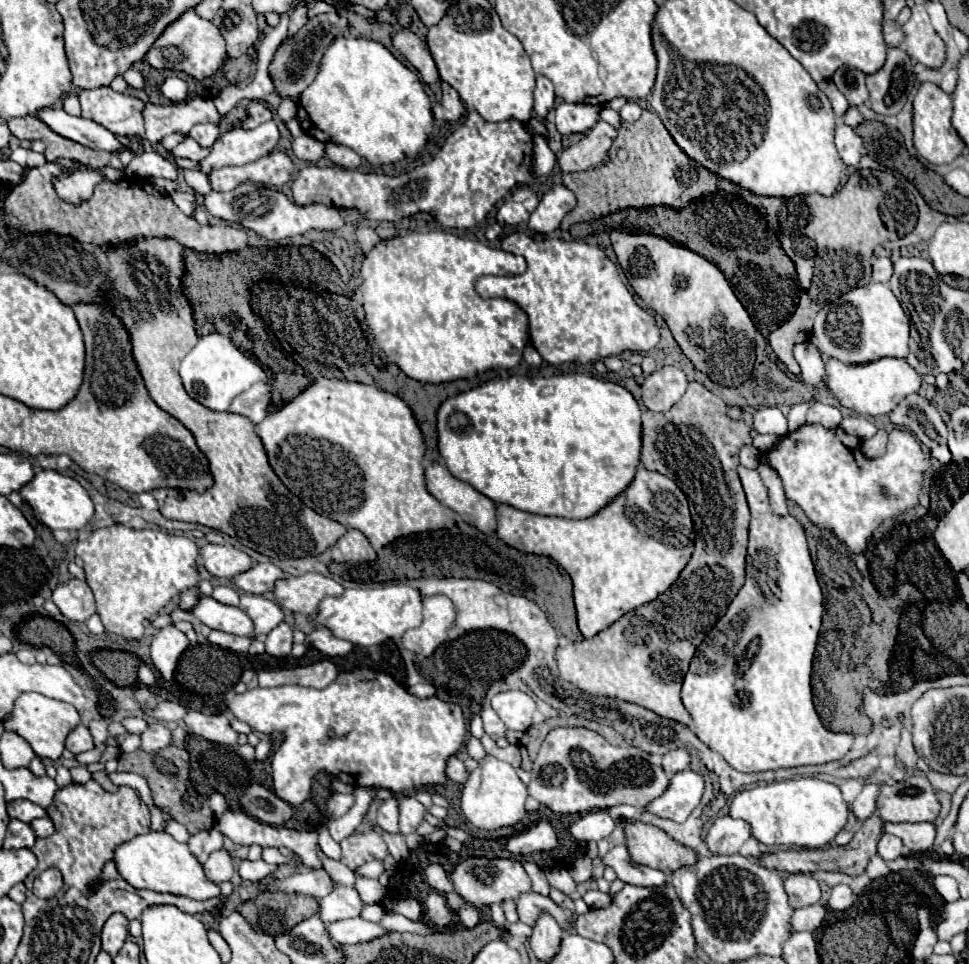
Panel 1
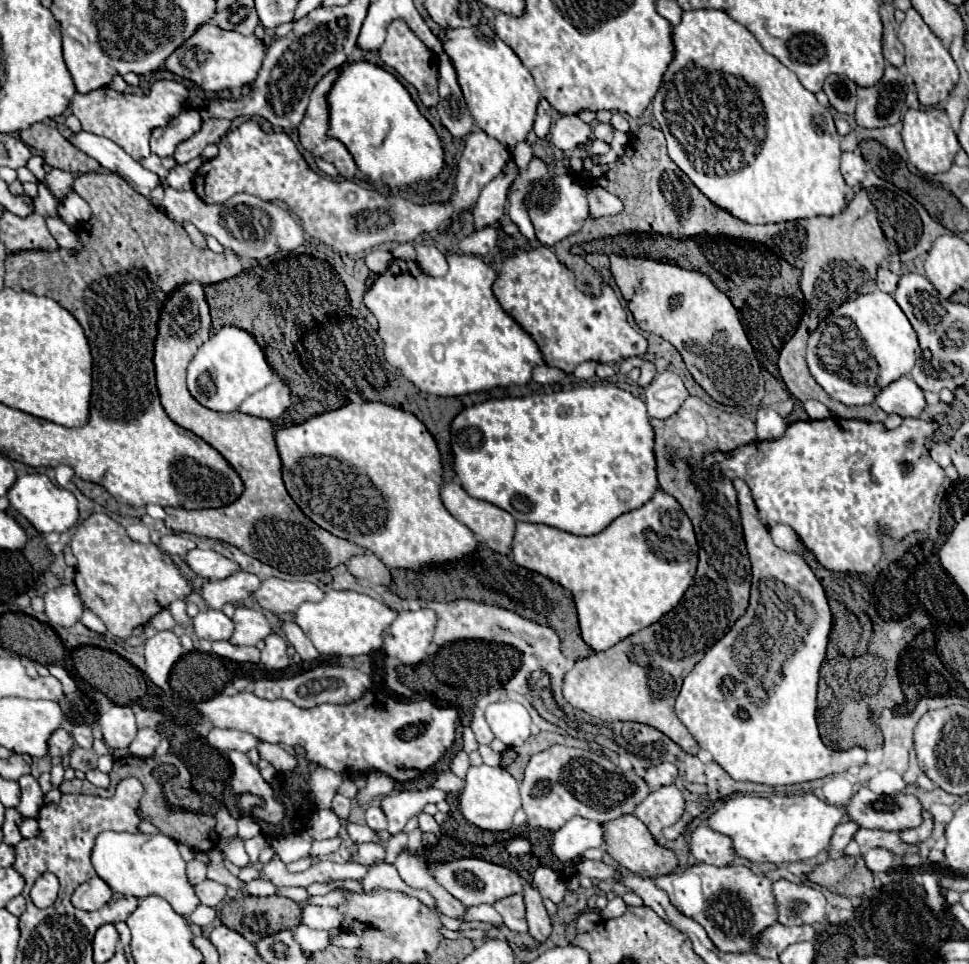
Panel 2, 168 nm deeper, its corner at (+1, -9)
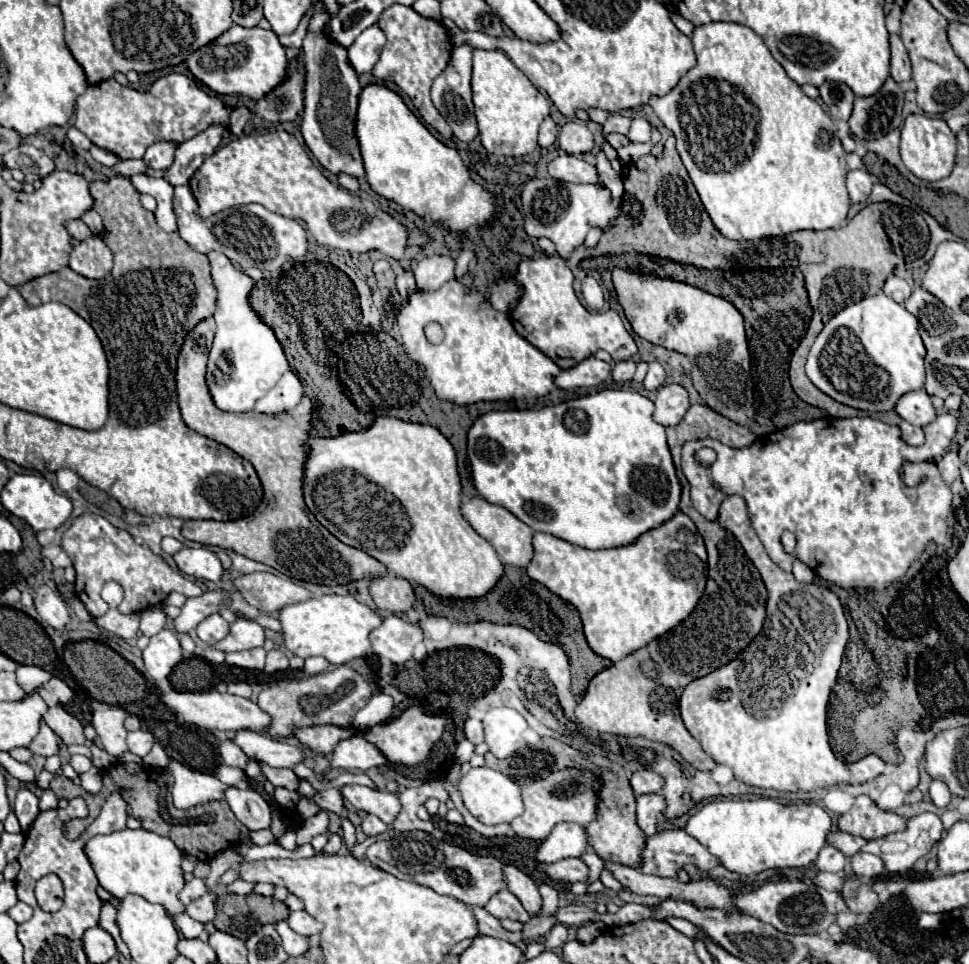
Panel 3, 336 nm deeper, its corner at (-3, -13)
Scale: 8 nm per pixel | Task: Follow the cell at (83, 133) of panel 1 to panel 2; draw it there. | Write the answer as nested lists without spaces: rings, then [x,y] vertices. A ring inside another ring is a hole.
[[[79,131],[79,133],[71,133],[69,141],[77,149],[87,153],[89,157],[99,161],[105,169],[119,173],[137,193],[141,193],[145,197],[151,193],[151,189],[155,189],[161,183],[155,173],[151,173],[149,169],[139,165],[139,161],[135,161],[131,155],[127,155],[117,143],[113,143],[107,137]]]

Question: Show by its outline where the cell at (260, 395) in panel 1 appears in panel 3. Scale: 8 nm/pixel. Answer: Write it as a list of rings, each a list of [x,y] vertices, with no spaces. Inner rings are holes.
[[[287,371],[279,379],[279,383],[265,397],[257,401],[255,411],[269,413],[269,415],[283,413],[283,411],[293,409],[301,399],[303,399],[303,385],[293,371]]]

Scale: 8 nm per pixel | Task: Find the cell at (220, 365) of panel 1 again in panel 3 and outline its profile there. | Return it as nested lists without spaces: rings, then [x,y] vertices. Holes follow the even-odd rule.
[[[213,251],[207,257],[211,263],[213,285],[217,289],[217,311],[213,315],[216,332],[207,363],[207,385],[219,409],[253,411],[257,399],[267,395],[289,365],[273,329],[251,309],[249,295],[255,281],[235,269],[223,253]],[[225,351],[229,351],[229,357]]]

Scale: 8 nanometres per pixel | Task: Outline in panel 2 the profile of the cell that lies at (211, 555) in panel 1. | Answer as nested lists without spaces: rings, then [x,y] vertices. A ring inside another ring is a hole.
[[[193,549],[187,553],[185,561],[199,577],[205,577],[211,581],[227,579],[231,573],[239,571],[239,565],[235,561],[215,553],[211,549]]]

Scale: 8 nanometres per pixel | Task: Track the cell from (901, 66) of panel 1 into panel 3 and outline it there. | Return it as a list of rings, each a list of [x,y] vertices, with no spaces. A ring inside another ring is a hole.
[[[889,77],[885,85],[871,97],[855,97],[853,113],[849,117],[851,133],[857,139],[879,139],[889,131],[897,129],[903,109],[903,91]]]

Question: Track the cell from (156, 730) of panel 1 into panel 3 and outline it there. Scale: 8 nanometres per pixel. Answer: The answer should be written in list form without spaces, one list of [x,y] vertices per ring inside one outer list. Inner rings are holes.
[[[131,731],[127,733],[127,751],[139,757],[145,757],[155,745],[155,737],[149,731]]]

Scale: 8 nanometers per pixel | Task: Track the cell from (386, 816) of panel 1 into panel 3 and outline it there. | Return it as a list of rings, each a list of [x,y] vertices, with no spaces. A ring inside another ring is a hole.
[[[367,815],[367,817],[361,821],[361,829],[363,829],[363,833],[365,833],[367,837],[371,837],[371,835],[385,833],[385,831],[387,831],[387,825],[385,825],[379,817],[375,817],[375,815]]]

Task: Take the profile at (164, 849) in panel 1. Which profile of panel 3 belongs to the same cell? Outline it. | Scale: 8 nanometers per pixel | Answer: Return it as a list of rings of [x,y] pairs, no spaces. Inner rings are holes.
[[[121,829],[109,835],[91,837],[85,843],[85,855],[95,869],[99,885],[113,897],[123,899],[129,893],[137,893],[151,903],[163,905],[169,915],[185,911],[177,897],[183,889],[183,853],[169,837],[161,837],[145,829]]]

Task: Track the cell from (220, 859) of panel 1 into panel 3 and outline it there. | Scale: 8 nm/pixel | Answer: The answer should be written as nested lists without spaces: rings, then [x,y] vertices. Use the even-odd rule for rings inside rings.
[[[207,893],[205,897],[201,897],[201,899],[193,901],[191,905],[187,905],[185,911],[187,911],[195,921],[199,921],[199,923],[209,923],[209,921],[213,921],[213,917],[215,917],[215,895],[213,895],[213,893]]]

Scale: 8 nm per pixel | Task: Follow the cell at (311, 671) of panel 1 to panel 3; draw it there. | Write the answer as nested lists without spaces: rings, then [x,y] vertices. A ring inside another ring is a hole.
[[[339,665],[337,669],[329,669],[301,681],[285,681],[269,685],[259,693],[257,705],[271,717],[267,735],[273,739],[287,739],[293,737],[297,729],[313,725],[351,727],[355,713],[361,707],[365,707],[369,697],[371,697],[369,683],[349,665]]]

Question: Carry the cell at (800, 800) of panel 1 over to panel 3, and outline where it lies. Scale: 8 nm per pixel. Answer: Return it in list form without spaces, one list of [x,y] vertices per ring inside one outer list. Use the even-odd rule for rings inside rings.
[[[727,799],[711,801],[691,815],[685,831],[709,849],[719,863],[739,875],[755,875],[767,869],[811,865],[827,845],[831,817],[815,803],[781,805],[773,799]]]

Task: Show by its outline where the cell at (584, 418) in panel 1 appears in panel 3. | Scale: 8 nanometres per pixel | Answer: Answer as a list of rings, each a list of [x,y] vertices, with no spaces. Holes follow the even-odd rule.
[[[603,389],[593,395],[585,395],[573,401],[565,401],[555,407],[543,407],[539,411],[525,409],[525,411],[491,411],[481,415],[473,427],[469,429],[469,461],[471,461],[471,471],[473,471],[473,483],[479,491],[479,495],[493,503],[509,509],[517,519],[533,527],[533,531],[543,531],[549,535],[555,535],[563,541],[569,541],[573,545],[585,547],[585,549],[611,549],[611,547],[623,547],[635,543],[643,533],[657,529],[663,525],[663,521],[669,521],[677,511],[679,511],[679,501],[681,501],[681,483],[675,473],[675,465],[669,453],[667,437],[665,437],[665,427],[653,421],[653,401],[643,397],[637,391],[631,389]]]

